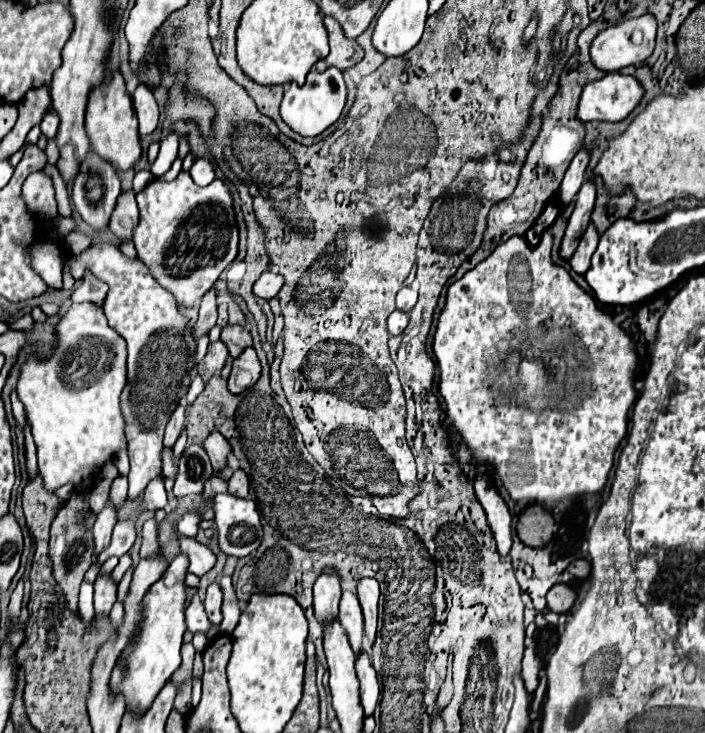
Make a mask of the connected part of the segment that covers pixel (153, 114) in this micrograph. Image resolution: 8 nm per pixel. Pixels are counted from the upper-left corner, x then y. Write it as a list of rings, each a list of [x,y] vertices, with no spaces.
[[[139,85],[135,89],[133,107],[135,107],[135,115],[139,119],[139,135],[145,137],[145,135],[153,133],[159,125],[159,107],[157,107],[153,93],[145,85]]]

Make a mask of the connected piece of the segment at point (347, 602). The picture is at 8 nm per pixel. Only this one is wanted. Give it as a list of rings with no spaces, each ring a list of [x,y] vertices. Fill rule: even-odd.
[[[343,591],[341,603],[339,603],[339,623],[349,635],[349,643],[355,655],[361,653],[363,635],[363,615],[361,615],[361,605],[357,601],[355,593]]]

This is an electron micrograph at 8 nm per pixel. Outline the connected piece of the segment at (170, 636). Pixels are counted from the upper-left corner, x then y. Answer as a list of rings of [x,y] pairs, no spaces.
[[[179,553],[171,561],[169,571],[165,571],[165,575],[149,589],[149,595],[145,595],[145,603],[143,603],[141,629],[111,675],[111,691],[123,693],[127,699],[127,707],[133,709],[137,715],[139,715],[139,707],[143,707],[145,711],[145,707],[153,703],[153,699],[157,697],[161,687],[167,683],[167,679],[177,671],[175,661],[179,661],[181,665],[179,649],[183,643],[183,633],[187,631],[187,625],[185,625],[187,567],[189,567],[187,555]]]

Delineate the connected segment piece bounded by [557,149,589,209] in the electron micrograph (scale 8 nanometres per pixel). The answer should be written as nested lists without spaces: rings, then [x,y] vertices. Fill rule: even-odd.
[[[581,149],[575,155],[575,159],[571,161],[557,195],[557,203],[559,203],[561,209],[565,209],[575,198],[575,193],[579,191],[585,180],[588,163],[589,151],[587,149]]]

